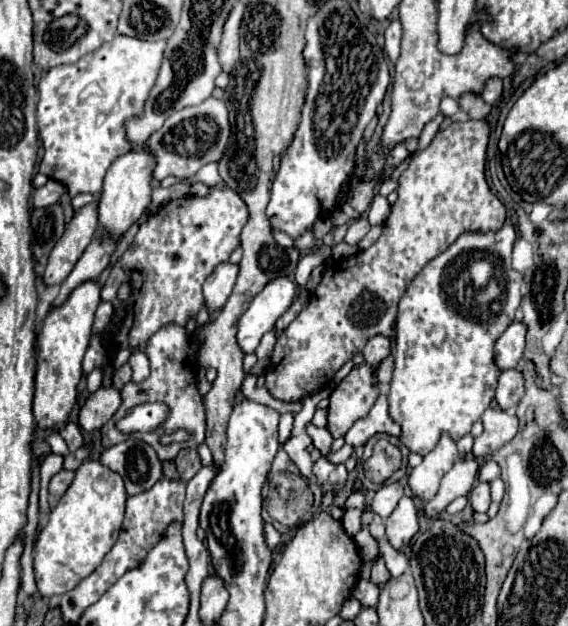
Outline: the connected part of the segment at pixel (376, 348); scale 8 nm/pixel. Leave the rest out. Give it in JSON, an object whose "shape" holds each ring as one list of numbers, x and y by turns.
{"shape":[[375,335,367,341,365,349,363,349,363,357,369,365,375,365,379,367,379,363,391,353,391,341,383,335]]}

